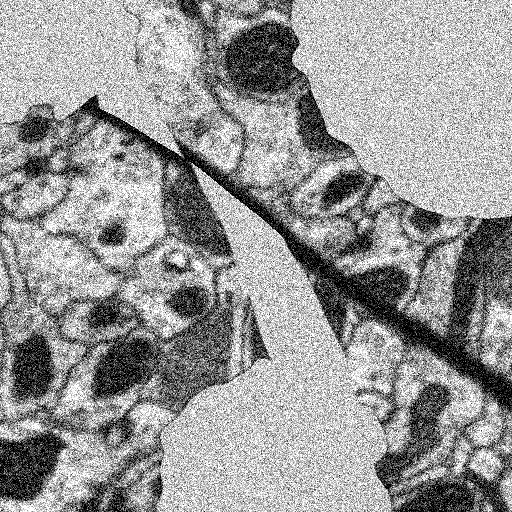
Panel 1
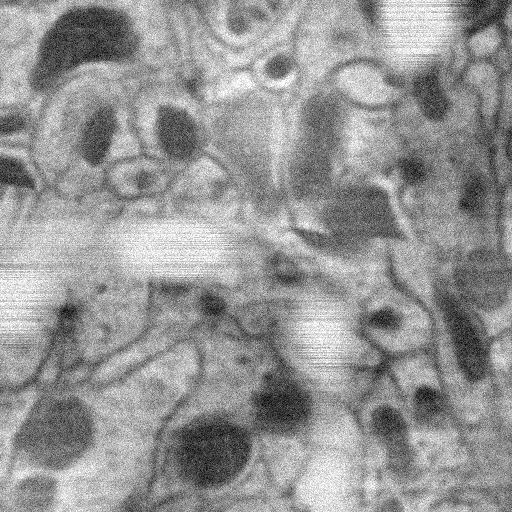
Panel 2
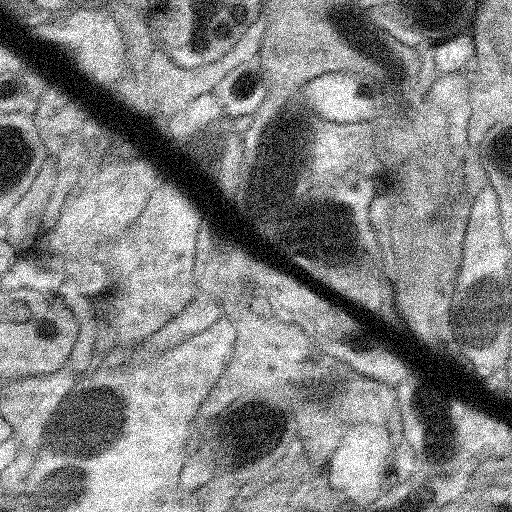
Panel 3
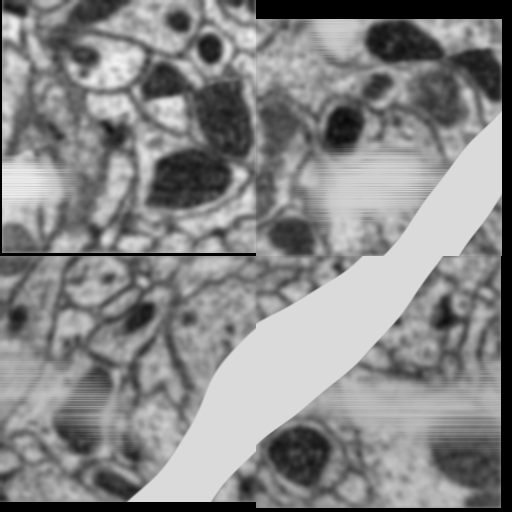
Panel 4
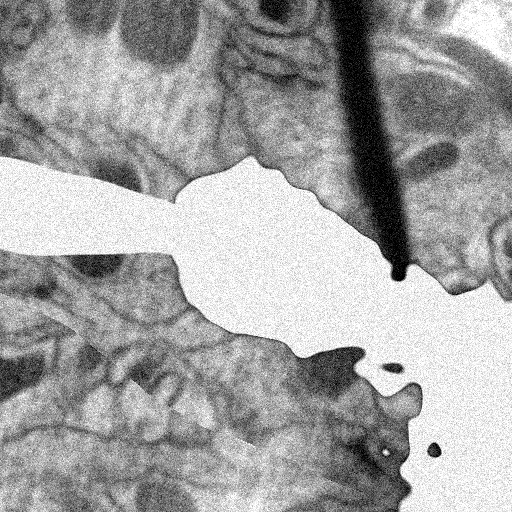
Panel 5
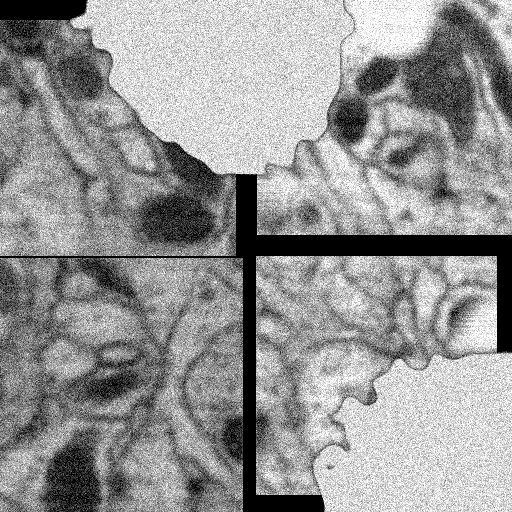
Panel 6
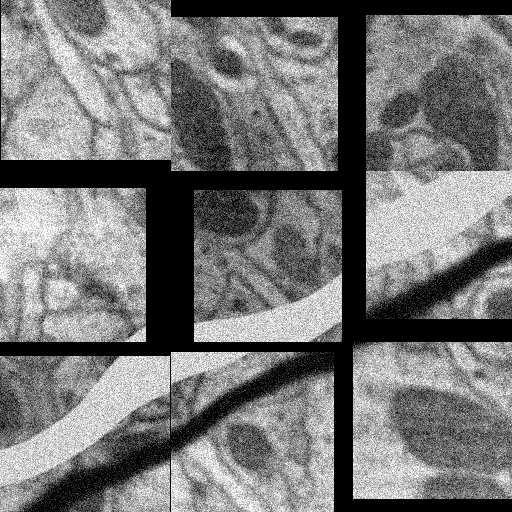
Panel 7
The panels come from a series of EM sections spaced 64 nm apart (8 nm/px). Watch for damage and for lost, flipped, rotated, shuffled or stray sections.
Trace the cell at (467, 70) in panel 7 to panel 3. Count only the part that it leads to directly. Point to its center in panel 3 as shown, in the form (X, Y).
(145, 104)

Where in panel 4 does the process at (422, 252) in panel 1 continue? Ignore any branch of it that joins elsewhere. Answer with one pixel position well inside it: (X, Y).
(176, 181)

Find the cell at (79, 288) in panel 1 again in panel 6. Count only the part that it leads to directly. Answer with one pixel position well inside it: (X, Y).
(420, 216)

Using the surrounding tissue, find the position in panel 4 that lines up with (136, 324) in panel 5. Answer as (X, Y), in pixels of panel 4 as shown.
(171, 334)

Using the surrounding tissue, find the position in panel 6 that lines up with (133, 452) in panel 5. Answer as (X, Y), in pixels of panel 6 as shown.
(37, 324)

